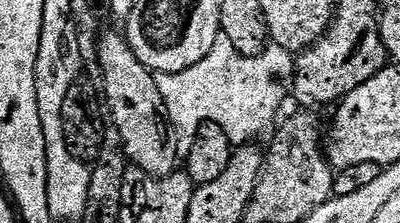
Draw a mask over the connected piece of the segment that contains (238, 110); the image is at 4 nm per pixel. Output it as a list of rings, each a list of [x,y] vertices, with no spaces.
[[[222,37],[204,61],[175,75],[161,76],[164,105],[168,105],[168,117],[176,133],[179,156],[184,157],[190,152],[202,123],[220,125],[235,145],[253,144],[257,135],[264,134],[266,130],[269,132],[275,126],[278,110],[292,91],[296,59],[283,47],[270,45],[265,50],[243,55],[232,41]]]

